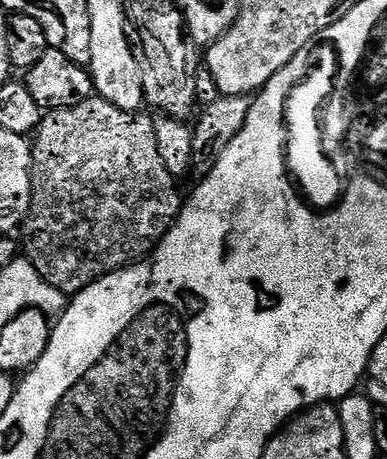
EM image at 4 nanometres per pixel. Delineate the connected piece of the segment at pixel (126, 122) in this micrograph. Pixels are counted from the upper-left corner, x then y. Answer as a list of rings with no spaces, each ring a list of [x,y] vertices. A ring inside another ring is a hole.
[[[97,95],[84,99],[84,103],[76,103],[76,107],[51,109],[43,116],[32,137],[30,178],[32,179],[32,199],[30,200],[30,211],[20,226],[20,234],[22,233],[20,245],[24,250],[25,260],[30,261],[32,267],[36,267],[40,276],[48,283],[52,283],[52,287],[56,287],[56,291],[67,295],[84,291],[84,287],[96,283],[104,275],[133,265],[153,253],[155,247],[162,241],[164,234],[174,225],[184,204],[183,194],[178,194],[179,182],[170,174],[168,167],[164,167],[164,159],[160,159],[160,150],[156,147],[154,117],[146,111],[136,113],[120,111],[120,107],[112,107],[112,103],[108,103],[103,97]]]

